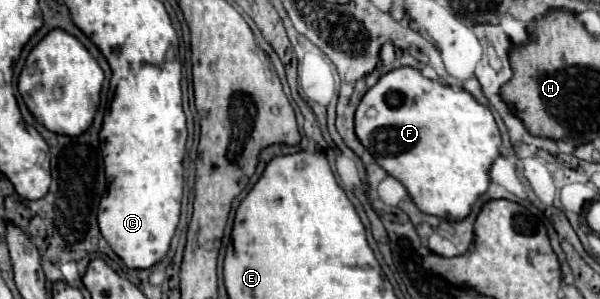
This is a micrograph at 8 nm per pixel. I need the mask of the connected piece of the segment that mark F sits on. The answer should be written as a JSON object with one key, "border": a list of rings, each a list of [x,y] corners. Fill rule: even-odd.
{"border":[[[402,66],[384,74],[362,98],[354,116],[354,130],[364,148],[374,160],[396,180],[404,184],[418,210],[446,220],[464,220],[480,194],[488,190],[488,170],[500,156],[502,138],[494,116],[488,108],[478,104],[460,86],[446,86],[432,82],[420,70]]]}

